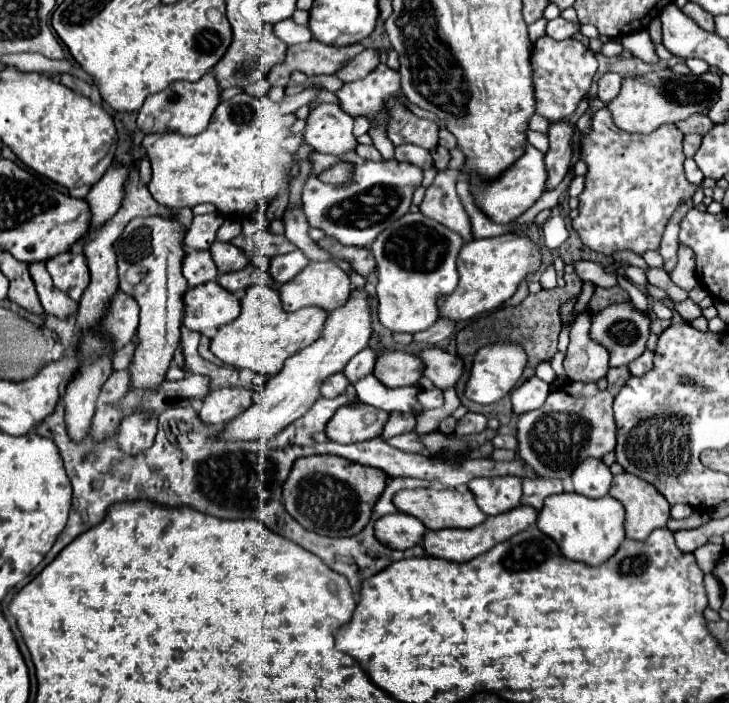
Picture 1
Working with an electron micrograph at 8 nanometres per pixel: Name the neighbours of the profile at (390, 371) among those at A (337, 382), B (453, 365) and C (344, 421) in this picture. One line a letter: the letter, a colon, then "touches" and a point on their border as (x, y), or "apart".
A: apart
B: touches (421, 361)
C: apart

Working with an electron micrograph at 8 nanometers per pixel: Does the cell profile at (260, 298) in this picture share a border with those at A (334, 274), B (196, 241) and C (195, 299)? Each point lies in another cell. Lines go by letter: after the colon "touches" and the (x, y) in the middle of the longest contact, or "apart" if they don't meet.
A: touches (300, 307)
B: apart
C: touches (233, 318)

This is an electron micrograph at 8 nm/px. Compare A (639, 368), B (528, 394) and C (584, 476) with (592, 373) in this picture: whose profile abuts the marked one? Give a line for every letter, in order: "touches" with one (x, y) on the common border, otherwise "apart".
A: apart
B: apart
C: apart

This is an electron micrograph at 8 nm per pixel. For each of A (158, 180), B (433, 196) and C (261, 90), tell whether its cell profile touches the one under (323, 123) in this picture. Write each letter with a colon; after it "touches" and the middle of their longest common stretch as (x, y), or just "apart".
A: touches (309, 145)
B: apart
C: apart

